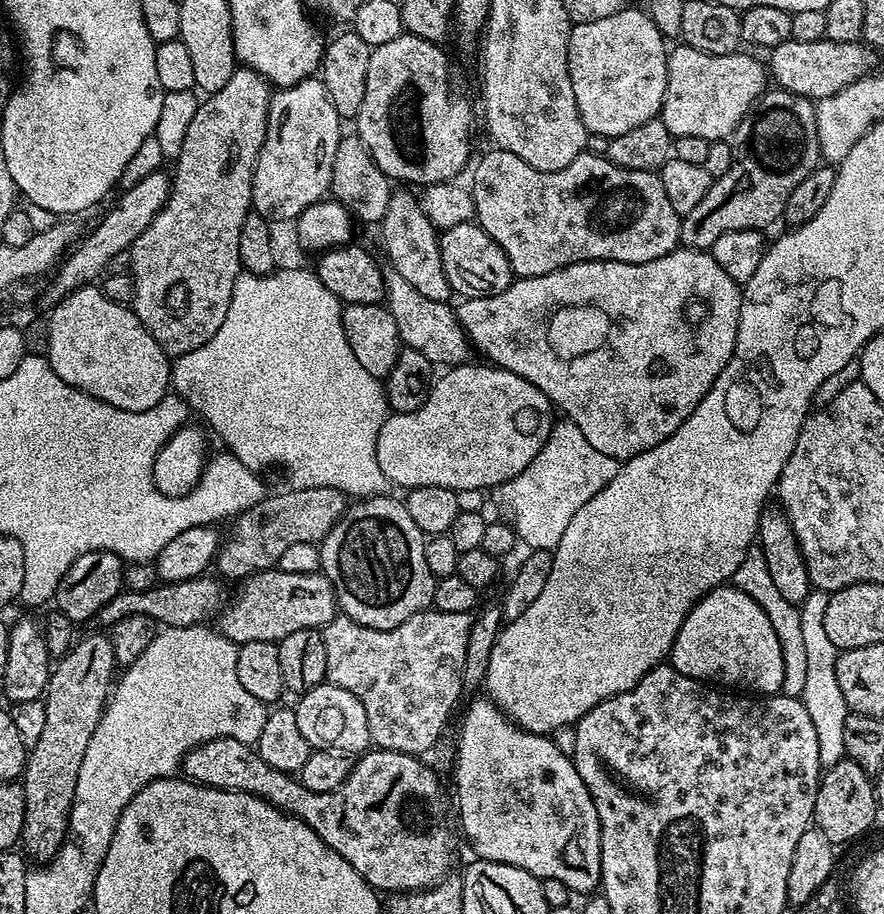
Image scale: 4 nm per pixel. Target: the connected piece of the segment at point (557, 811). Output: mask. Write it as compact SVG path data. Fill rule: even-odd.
M481 698L476 700L468 709L464 712L464 717L460 720L460 733L456 736L456 800L454 796L454 804L460 807L460 824L464 827L464 836L472 843L472 848L476 851L475 855L482 860L489 860L490 862L498 862L499 864L509 864L510 866L518 866L522 870L526 870L532 876L535 876L537 880L542 881L544 879L558 879L559 882L564 882L572 894L578 894L578 892L584 892L583 894L592 894L600 888L600 823L598 822L598 810L594 810L594 802L590 798L590 790L586 790L580 783L580 775L578 770L572 764L572 757L562 754L561 750L558 750L551 738L544 734L537 734L535 732L527 732L524 728L519 728L517 724L512 723L499 707L493 701L487 698Z

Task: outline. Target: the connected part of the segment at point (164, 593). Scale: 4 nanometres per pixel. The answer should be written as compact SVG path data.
M205 574L196 577L195 580L183 580L177 584L160 582L156 587L141 592L121 590L117 596L110 598L110 602L106 602L106 606L102 606L98 620L105 626L111 626L130 614L146 614L150 618L154 618L157 625L169 628L204 626L219 617L220 613L224 611L224 605L230 599L229 593L224 593L223 586L225 587L215 575Z

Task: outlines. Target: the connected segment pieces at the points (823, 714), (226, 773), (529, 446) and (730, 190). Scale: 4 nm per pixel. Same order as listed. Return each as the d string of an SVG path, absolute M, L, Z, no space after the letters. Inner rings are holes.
M812 590L804 603L799 605L807 659L806 686L802 699L814 724L814 730L818 734L820 762L824 766L836 764L839 760L845 759L842 726L846 726L846 718L850 711L846 698L842 698L842 690L838 686L838 676L836 674L838 649L826 636L825 627L823 626L828 600L829 593Z
M218 738L211 740L205 744L198 745L197 748L191 748L184 756L182 772L187 779L204 784L207 788L221 788L227 792L249 792L255 796L261 796L266 802L270 802L275 808L280 808L283 812L288 812L292 816L296 816L302 822L306 822L306 826L310 826L310 830L314 830L318 834L318 838L322 838L322 842L326 842L326 846L330 846L330 850L334 850L338 854L342 854L342 858L346 858L346 862L350 862L350 866L354 866L354 870L358 870L358 874L362 874L362 878L366 883L375 888L380 894L395 894L397 892L423 892L425 888L432 888L436 884L448 877L453 871L452 863L456 860L456 836L452 833L452 824L448 821L448 804L450 808L450 800L444 797L444 788L440 785L440 780L423 764L420 756L411 756L405 752L385 752L383 750L368 750L363 753L353 763L352 773L348 775L348 780L338 786L334 790L326 790L325 792L315 792L300 783L295 775L283 772L282 770L274 770L274 766L266 766L266 762L262 762L262 758L256 752L255 747L239 740L238 738Z
M469 362L467 364L458 364L447 369L448 372L444 377L437 379L433 383L430 394L426 398L426 402L422 402L422 406L418 406L418 410L413 412L397 412L391 413L384 420L382 430L378 434L378 446L376 453L378 454L378 466L381 467L383 474L391 483L401 490L417 488L418 486L446 486L450 490L454 490L458 494L464 492L476 492L479 488L491 490L497 488L502 482L506 482L510 478L514 478L518 474L522 474L522 470L526 470L526 466L530 466L530 462L534 462L534 458L538 454L538 450L542 450L542 446L548 441L548 435L554 423L554 409L551 402L546 398L546 394L542 394L542 390L538 390L530 382L526 382L526 378L518 378L518 374L508 372L504 368L497 368L488 362Z
M768 90L756 101L752 111L742 118L736 131L730 137L734 145L734 159L726 174L715 177L706 190L706 198L690 210L680 221L680 244L685 248L711 250L714 242L722 238L722 234L730 234L730 230L768 230L777 219L783 217L786 198L790 198L790 190L806 178L821 163L820 143L816 129L816 105L805 96L796 96L783 90Z

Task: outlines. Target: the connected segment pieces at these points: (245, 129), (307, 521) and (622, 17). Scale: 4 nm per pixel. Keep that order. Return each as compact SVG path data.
M240 66L237 67L236 72L226 86L222 87L222 90L218 90L212 95L205 95L199 101L197 114L191 119L190 126L187 127L186 136L181 144L180 155L174 160L176 172L171 173L172 193L168 195L166 206L162 206L162 210L156 215L154 222L150 222L150 226L146 226L146 230L142 230L142 234L132 243L130 249L132 257L130 275L136 284L136 296L132 299L131 307L134 309L136 317L142 322L142 326L146 326L146 330L156 339L158 346L162 346L162 350L169 357L175 358L187 352L198 350L210 338L214 338L218 326L222 326L222 318L226 318L226 310L230 310L230 298L234 294L236 280L242 275L240 259L238 258L238 234L242 234L242 222L246 222L248 213L253 211L252 171L256 169L256 159L260 153L262 142L266 138L268 111L270 110L272 94L273 89L263 76L258 75L253 68Z
M292 488L287 491L277 496L265 495L262 502L235 517L233 524L236 525L221 543L214 561L215 571L225 581L243 582L256 572L275 569L289 546L298 542L319 544L344 517L346 497L343 492L333 488Z
M621 7L610 18L598 18L594 22L577 24L568 39L568 69L570 82L574 86L574 102L578 102L578 114L588 127L589 133L609 137L626 134L642 122L650 122L660 115L666 94L668 77L669 49L658 26L651 20L649 13L636 8Z

